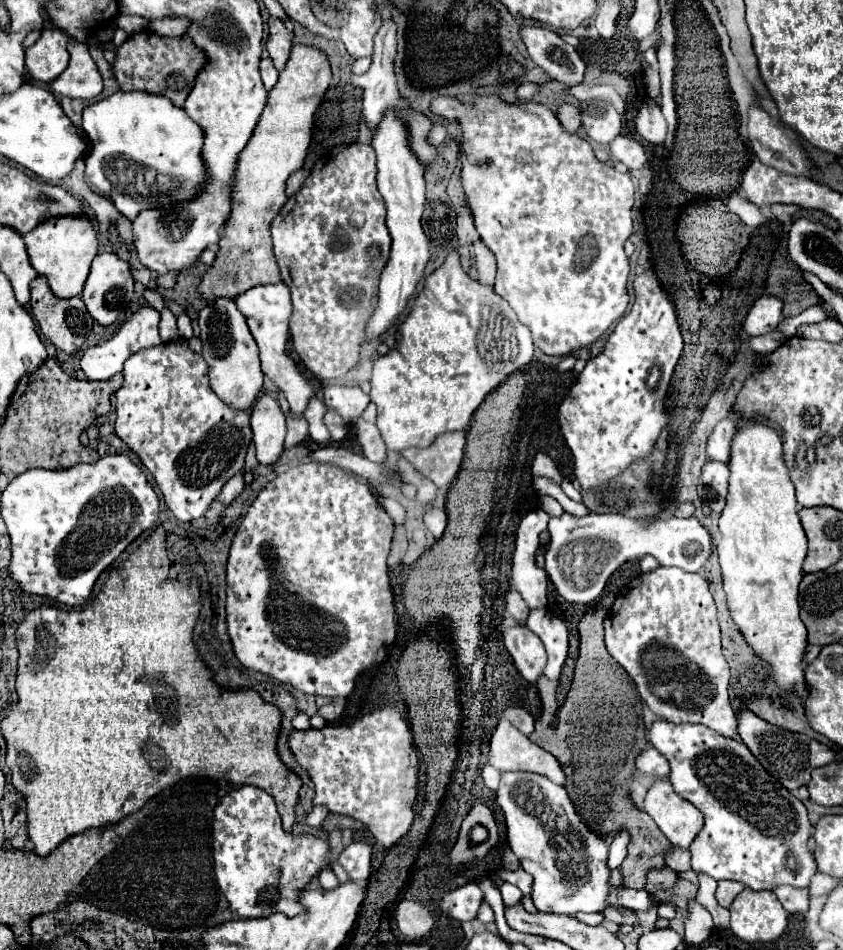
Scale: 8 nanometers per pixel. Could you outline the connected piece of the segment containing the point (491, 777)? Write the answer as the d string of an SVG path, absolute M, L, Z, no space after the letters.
M486 765L484 769L482 769L482 777L484 777L484 783L486 783L486 787L490 787L490 789L498 789L498 785L500 785L500 777L502 777L502 773L500 771L496 771L492 765Z

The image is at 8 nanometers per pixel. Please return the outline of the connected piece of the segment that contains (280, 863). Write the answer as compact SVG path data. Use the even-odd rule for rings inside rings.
M254 785L236 787L222 797L218 807L214 809L212 847L214 847L216 883L222 895L228 899L230 911L236 913L240 919L260 919L274 913L296 917L304 913L304 905L300 903L302 891L306 891L312 879L316 879L326 867L332 867L330 843L312 833L294 835L292 831L284 831L274 799Z

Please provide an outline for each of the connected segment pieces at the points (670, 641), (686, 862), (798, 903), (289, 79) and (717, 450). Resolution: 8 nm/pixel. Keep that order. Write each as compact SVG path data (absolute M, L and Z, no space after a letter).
M658 567L650 573L642 573L640 577L632 579L616 597L614 605L610 607L606 619L604 619L604 643L606 643L606 649L610 653L610 657L632 677L642 701L660 717L660 719L666 719L666 721L672 721L672 723L700 723L700 725L706 725L714 731L718 731L720 735L724 737L732 737L732 739L738 739L738 731L736 731L736 713L732 711L730 707L730 699L728 699L728 679L730 679L730 669L728 669L728 663L722 655L722 645L720 645L720 629L718 629L718 619L716 619L716 605L714 605L714 599L712 599L712 593L708 589L708 581L698 575L698 573L686 573L686 571L680 571L678 567Z
M670 847L670 851L664 853L666 865L678 873L688 871L690 869L690 853L688 849L678 849L678 847Z
M778 887L774 889L778 899L782 901L788 913L806 913L808 911L808 889L792 889L792 887Z
M292 45L290 59L280 73L278 83L268 93L268 101L254 129L254 135L240 153L232 213L224 225L224 237L218 243L220 251L216 261L204 273L200 283L200 295L204 299L234 299L236 295L242 295L256 285L282 281L278 263L272 253L270 223L286 203L286 179L304 165L312 141L314 117L330 83L332 67L328 55L312 45Z
M730 409L728 415L714 427L712 435L708 437L708 445L706 445L706 455L714 461L724 461L728 463L730 457L730 441L736 433L736 425L742 419L742 415L736 409Z

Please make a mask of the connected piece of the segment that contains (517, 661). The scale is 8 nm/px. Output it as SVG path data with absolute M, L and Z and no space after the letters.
M512 627L504 631L504 645L520 675L528 683L536 683L546 667L546 651L538 635L528 627Z

